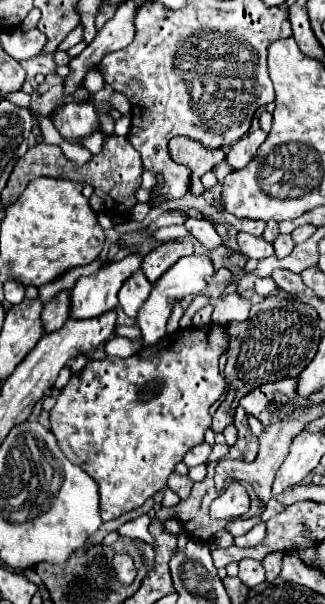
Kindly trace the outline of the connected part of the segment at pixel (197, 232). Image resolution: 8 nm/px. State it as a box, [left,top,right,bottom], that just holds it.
[184,218,220,252]

